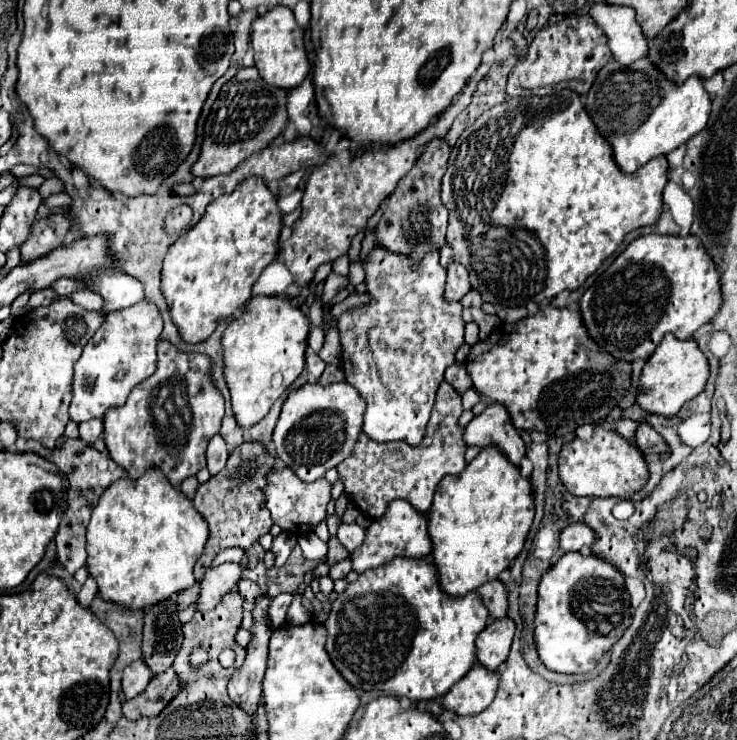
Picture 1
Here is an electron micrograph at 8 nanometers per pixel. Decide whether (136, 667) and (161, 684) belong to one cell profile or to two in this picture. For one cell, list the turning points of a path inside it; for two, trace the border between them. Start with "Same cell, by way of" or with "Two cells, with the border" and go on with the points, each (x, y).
Two cells, with the border (127, 700), (133, 699), (133, 697), (142, 693), (147, 688), (147, 685), (149, 685), (152, 676)

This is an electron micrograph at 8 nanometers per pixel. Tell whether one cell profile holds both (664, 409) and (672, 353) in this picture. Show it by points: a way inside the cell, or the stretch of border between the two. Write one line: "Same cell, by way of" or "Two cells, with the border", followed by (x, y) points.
Same cell, by way of (665, 409), (677, 386)

